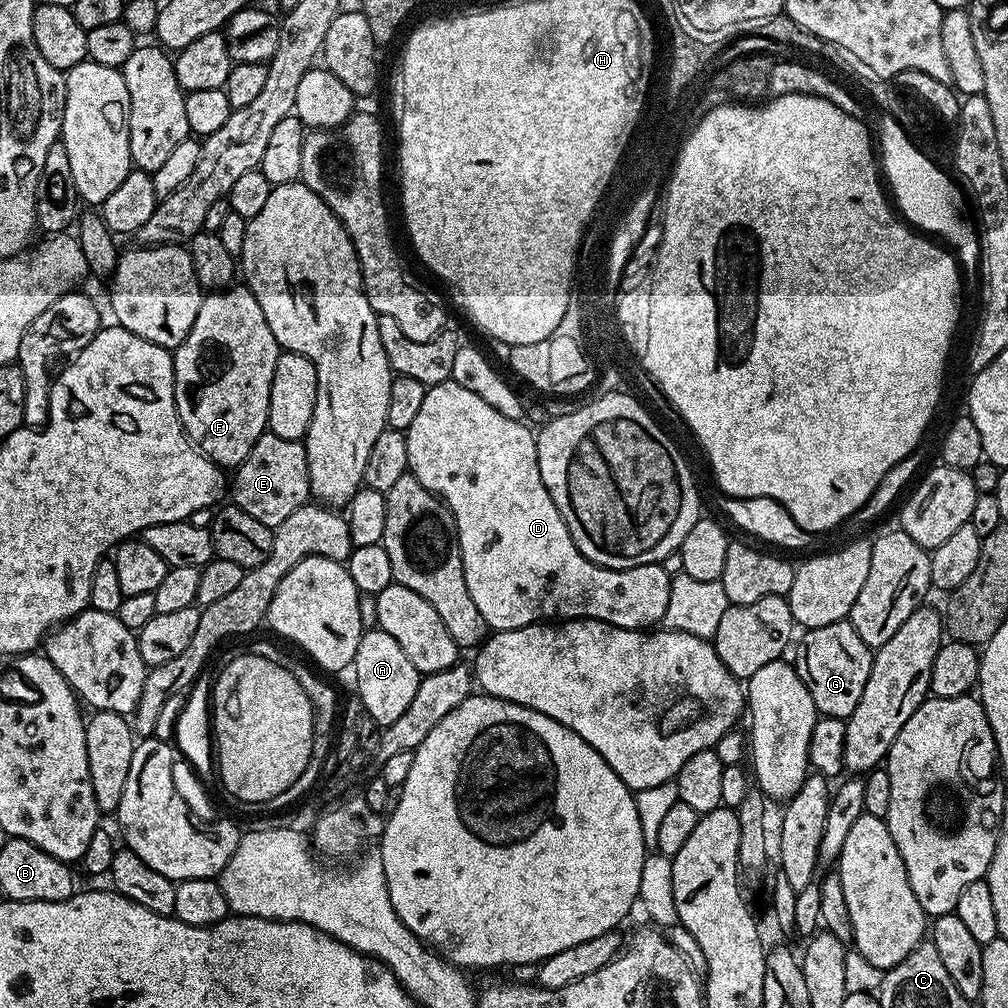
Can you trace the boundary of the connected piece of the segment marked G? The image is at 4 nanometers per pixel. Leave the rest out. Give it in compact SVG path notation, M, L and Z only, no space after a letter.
M848 618L830 622L830 626L809 628L803 635L794 659L796 673L802 678L806 690L810 690L810 698L814 698L814 706L820 716L833 716L847 721L848 716L854 714L854 706L858 706L858 698L862 698L862 690L866 690L866 678L870 678L872 669L873 649L868 648L862 638L858 638L858 630L854 630Z

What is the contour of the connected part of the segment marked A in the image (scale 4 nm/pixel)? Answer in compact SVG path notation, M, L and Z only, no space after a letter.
M376 626L365 631L358 642L358 650L354 661L356 668L356 692L364 703L363 711L381 729L389 728L392 723L414 702L414 694L418 694L418 686L422 673L416 669L414 662L406 658L406 653L390 634L386 634Z

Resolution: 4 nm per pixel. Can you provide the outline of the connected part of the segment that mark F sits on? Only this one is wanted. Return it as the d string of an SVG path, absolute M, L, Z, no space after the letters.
M229 286L223 290L212 290L200 301L198 318L190 326L190 334L175 349L172 369L174 370L174 398L176 413L188 439L210 457L218 466L228 470L242 463L246 454L258 442L258 438L268 426L268 407L270 406L270 382L274 378L274 366L281 354L280 343L274 338L274 330L258 306L247 286Z

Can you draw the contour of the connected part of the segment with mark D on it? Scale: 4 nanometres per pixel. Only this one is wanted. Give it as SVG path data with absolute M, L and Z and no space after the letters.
M452 379L444 380L441 384L434 384L428 388L426 398L422 398L422 406L418 409L418 415L414 417L414 422L410 422L410 426L406 430L408 437L406 450L408 451L408 466L411 475L415 476L416 481L422 486L426 486L426 490L430 490L435 496L440 497L452 511L458 542L460 543L462 566L466 574L466 590L470 590L470 598L474 598L474 606L478 606L478 614L482 614L482 618L486 618L492 632L518 630L522 626L555 620L560 622L566 620L601 620L619 628L637 630L648 630L659 625L666 614L666 602L670 602L672 577L668 576L661 563L643 564L637 568L603 568L601 564L590 562L590 558L581 554L562 518L562 514L558 510L558 506L554 506L554 502L542 482L542 474L538 470L536 436L531 430L533 431L527 423L514 418L506 418L506 414L498 414L498 410L494 410L494 406L482 402L482 398L478 398L478 394L466 390L466 386L458 386L458 382L454 382Z

